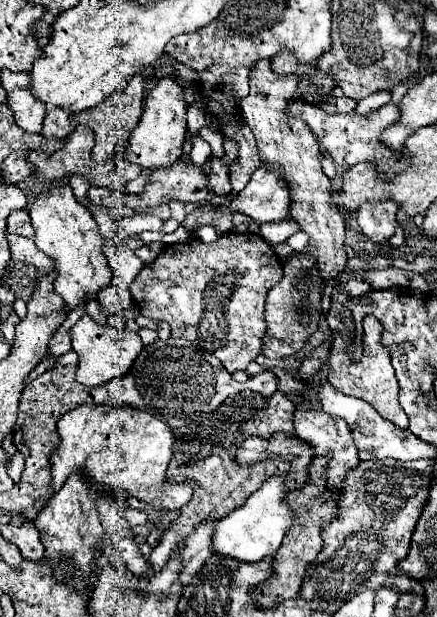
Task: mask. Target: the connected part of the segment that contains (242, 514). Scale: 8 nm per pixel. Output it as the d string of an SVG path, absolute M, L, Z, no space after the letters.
M286 475L268 477L264 481L264 485L256 493L252 493L250 499L242 507L234 509L232 513L228 513L224 519L220 519L216 523L212 549L220 555L234 557L234 559L246 561L246 563L254 563L254 561L274 557L274 553L282 545L284 535L288 533L288 529L294 521L294 511L284 501L286 495L288 495Z

